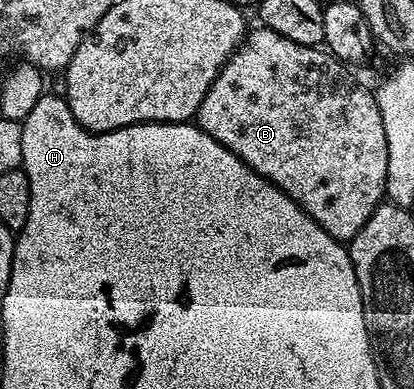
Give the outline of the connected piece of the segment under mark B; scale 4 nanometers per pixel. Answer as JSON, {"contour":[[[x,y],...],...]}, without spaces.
{"contour":[[[259,26],[257,30],[251,30],[247,34],[242,41],[242,46],[223,65],[216,81],[212,81],[198,110],[197,126],[201,127],[204,133],[208,133],[208,137],[216,137],[216,141],[220,141],[220,145],[224,145],[232,153],[236,153],[236,157],[243,159],[256,173],[260,173],[265,179],[275,183],[284,193],[288,193],[288,197],[292,197],[292,201],[296,201],[296,205],[300,205],[300,209],[304,209],[304,213],[308,213],[308,217],[315,219],[333,239],[343,241],[354,239],[356,233],[360,233],[360,229],[364,229],[368,217],[377,209],[379,203],[383,202],[386,193],[388,137],[384,137],[384,121],[380,117],[375,92],[371,88],[369,91],[368,88],[361,87],[346,72],[349,70],[344,66],[342,60],[321,46],[296,45],[296,41],[288,41],[288,37],[280,37],[280,33],[272,33],[272,29],[267,27]]]}

